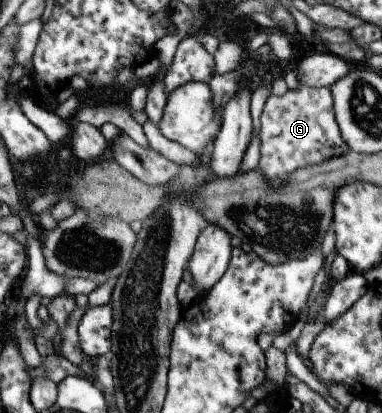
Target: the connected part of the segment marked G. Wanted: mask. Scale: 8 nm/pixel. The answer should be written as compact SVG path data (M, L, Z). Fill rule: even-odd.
M298 83L295 91L287 90L281 97L269 94L260 113L260 146L257 169L268 184L282 184L288 175L302 167L324 162L327 158L344 154L348 149L341 139L334 120L332 97L328 87L310 88Z

